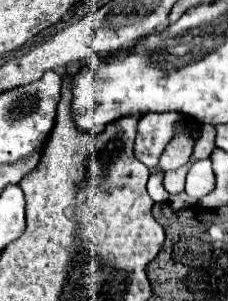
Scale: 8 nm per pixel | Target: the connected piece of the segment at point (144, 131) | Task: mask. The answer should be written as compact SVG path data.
M151 112L149 116L141 118L137 126L137 138L135 138L135 156L147 168L157 166L165 146L173 136L177 120L179 120L177 112L165 112L165 114Z

